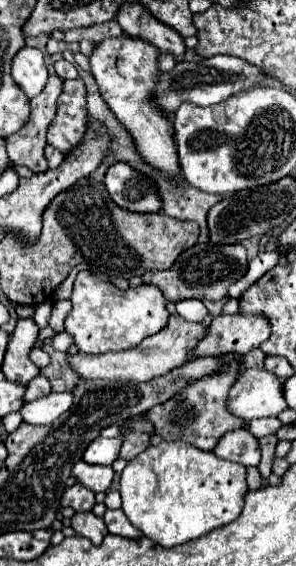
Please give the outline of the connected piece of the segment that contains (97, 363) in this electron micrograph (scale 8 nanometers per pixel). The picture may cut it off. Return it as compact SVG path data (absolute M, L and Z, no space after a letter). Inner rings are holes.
M172 314L166 330L160 330L154 336L144 338L142 344L124 350L124 352L104 352L98 356L88 356L88 354L68 354L68 362L78 372L82 378L102 378L102 380L124 380L124 382L146 382L150 378L162 376L170 372L176 366L186 364L188 360L194 358L194 348L206 338L208 328L202 322L188 322L180 314Z

